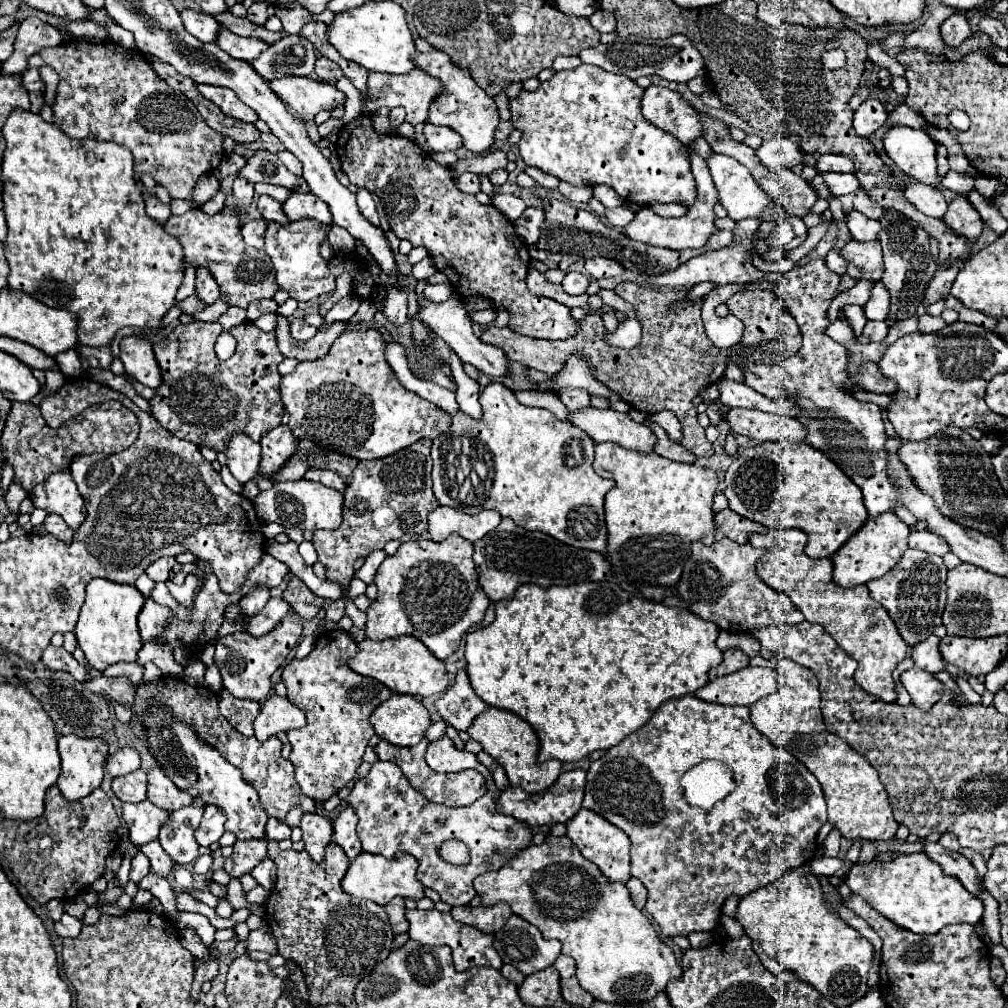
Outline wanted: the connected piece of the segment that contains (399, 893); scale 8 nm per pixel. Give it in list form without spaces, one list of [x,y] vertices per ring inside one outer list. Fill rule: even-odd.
[[[361,853],[357,855],[345,877],[341,879],[341,887],[345,893],[359,897],[359,899],[369,899],[377,905],[387,905],[393,897],[409,897],[409,899],[423,899],[423,885],[415,879],[415,871],[417,871],[417,859],[409,853],[397,853],[393,859],[385,859],[381,855],[373,855],[373,853]]]

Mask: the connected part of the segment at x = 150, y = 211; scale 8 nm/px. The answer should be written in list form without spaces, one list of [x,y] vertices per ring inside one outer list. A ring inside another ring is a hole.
[[[143,189],[143,199],[145,199],[145,209],[147,209],[147,215],[151,217],[151,219],[155,219],[157,223],[165,223],[167,219],[169,219],[169,215],[171,215],[171,209],[169,209],[169,205],[165,205],[165,203],[161,203],[151,191],[147,191],[147,189]]]

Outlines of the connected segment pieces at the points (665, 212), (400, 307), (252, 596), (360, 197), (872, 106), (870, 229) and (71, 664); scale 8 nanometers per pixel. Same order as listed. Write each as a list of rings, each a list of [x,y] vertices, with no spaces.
[[[667,203],[667,205],[651,205],[653,213],[659,217],[681,217],[687,213],[687,205],[679,205],[679,203]]]
[[[389,289],[385,297],[385,309],[383,315],[393,325],[403,325],[407,317],[407,295],[399,289]]]
[[[253,589],[253,593],[247,593],[247,597],[241,597],[241,601],[239,601],[241,611],[245,615],[253,615],[265,607],[269,597],[271,597],[269,589]]]
[[[359,189],[359,191],[357,191],[357,205],[359,205],[359,211],[363,213],[363,217],[365,217],[369,223],[380,227],[377,209],[375,209],[375,203],[373,203],[373,197],[371,197],[369,191],[365,191],[365,189]]]
[[[867,99],[863,101],[855,115],[853,115],[853,127],[861,137],[873,135],[881,125],[885,125],[885,107],[877,99]]]
[[[849,211],[847,213],[847,227],[849,233],[855,241],[872,241],[877,240],[879,231],[881,231],[881,223],[873,221],[869,217],[865,217],[859,211]]]
[[[49,645],[49,647],[43,651],[43,661],[45,661],[45,665],[47,665],[49,669],[67,671],[67,673],[71,673],[77,681],[81,681],[81,683],[89,681],[89,677],[91,677],[91,675],[87,673],[87,669],[85,669],[83,665],[79,665],[77,659],[73,659],[73,655],[67,653],[63,647],[57,649],[57,647]]]

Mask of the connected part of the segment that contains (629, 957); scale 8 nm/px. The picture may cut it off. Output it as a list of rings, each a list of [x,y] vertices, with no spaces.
[[[547,835],[541,845],[529,845],[529,849],[517,853],[501,869],[479,875],[473,885],[483,907],[505,901],[515,915],[533,923],[545,939],[559,939],[563,943],[561,953],[573,957],[577,963],[577,979],[581,981],[581,987],[599,1001],[649,1001],[665,989],[669,979],[681,977],[681,965],[677,963],[671,947],[657,937],[649,919],[631,903],[627,887],[605,879],[597,865],[581,857],[569,837]]]

